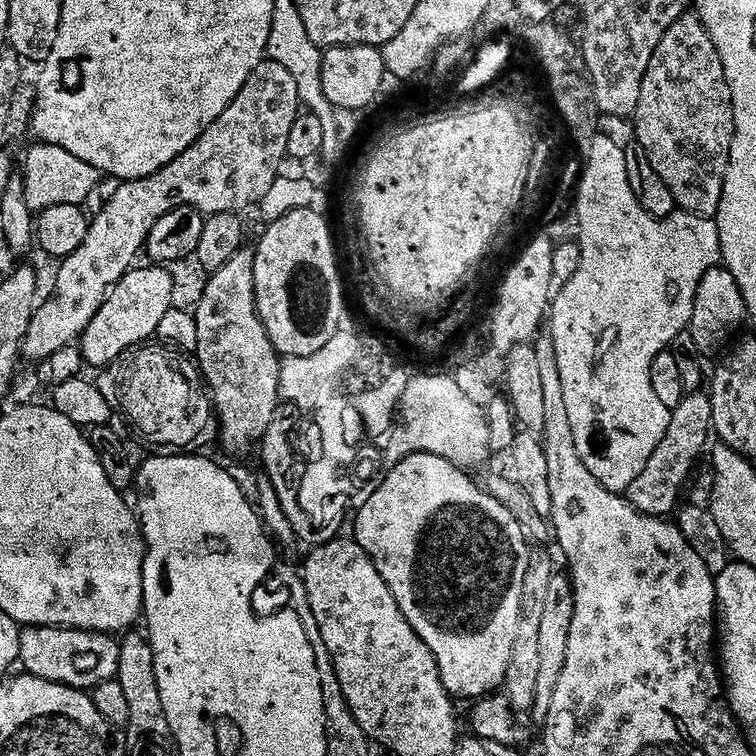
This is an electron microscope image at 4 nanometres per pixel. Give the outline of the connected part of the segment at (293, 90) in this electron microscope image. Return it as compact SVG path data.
M264 59L261 64L246 78L246 86L222 110L222 114L211 126L205 128L204 133L174 162L162 166L154 174L141 180L126 180L119 185L120 189L104 204L104 209L97 216L91 217L86 239L82 246L74 250L74 254L63 257L61 270L58 275L58 284L48 301L41 303L32 313L32 321L22 345L22 356L25 361L41 362L56 354L63 347L70 347L84 335L86 326L98 314L102 302L106 302L108 293L124 275L131 272L137 263L136 255L145 251L150 230L154 230L154 222L162 218L162 214L170 214L178 206L197 208L208 216L219 212L241 213L244 206L250 203L259 203L269 193L270 186L282 175L284 160L288 156L290 130L294 122L302 115L302 105L298 98L298 85L278 62Z

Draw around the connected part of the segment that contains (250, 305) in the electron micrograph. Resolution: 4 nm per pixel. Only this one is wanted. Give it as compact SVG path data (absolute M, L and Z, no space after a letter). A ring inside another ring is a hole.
M245 246L222 266L222 270L211 273L207 277L208 285L194 307L196 325L198 326L198 346L194 353L195 363L204 375L204 383L210 389L210 404L220 422L219 447L228 452L237 452L244 456L255 449L264 439L266 430L270 430L270 422L274 422L274 414L280 407L280 361L275 346L266 334L266 326L256 309L254 294L254 258L255 251Z

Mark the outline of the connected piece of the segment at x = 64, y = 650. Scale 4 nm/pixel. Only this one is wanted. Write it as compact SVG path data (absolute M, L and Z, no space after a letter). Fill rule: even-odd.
M54 626L25 627L20 633L20 659L24 664L23 671L34 678L42 678L46 682L65 684L81 690L95 690L107 680L115 680L118 674L118 658L120 657L120 640L107 632L87 632L81 628L55 628Z

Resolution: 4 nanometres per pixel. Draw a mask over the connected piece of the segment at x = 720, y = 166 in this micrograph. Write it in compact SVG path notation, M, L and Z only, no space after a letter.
M699 15L678 18L658 42L646 78L642 78L634 123L635 143L646 150L658 178L670 186L677 209L715 217L722 202L736 123L722 58Z

